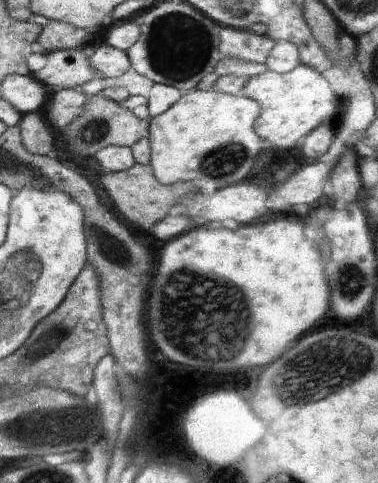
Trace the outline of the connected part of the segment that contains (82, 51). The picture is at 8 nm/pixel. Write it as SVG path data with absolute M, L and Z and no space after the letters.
M89 44L71 50L52 51L45 54L46 65L33 76L50 89L81 89L82 85L94 78L94 69L88 63L93 48Z

